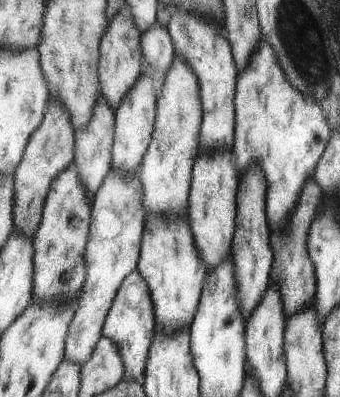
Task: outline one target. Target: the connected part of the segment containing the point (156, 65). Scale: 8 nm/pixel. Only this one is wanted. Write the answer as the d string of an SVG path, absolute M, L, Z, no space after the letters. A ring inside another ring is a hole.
M156 20L147 32L143 32L142 42L149 69L163 77L173 68L176 52L174 40L171 39L167 27L161 26Z

